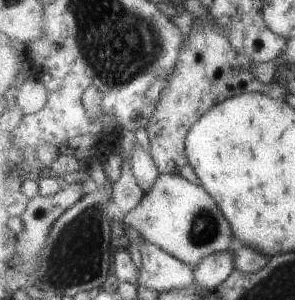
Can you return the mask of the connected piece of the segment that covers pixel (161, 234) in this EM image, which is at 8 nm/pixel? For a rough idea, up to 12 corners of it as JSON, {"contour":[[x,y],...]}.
{"contour":[[161,175],[122,219],[194,268],[237,242],[204,185]]}

